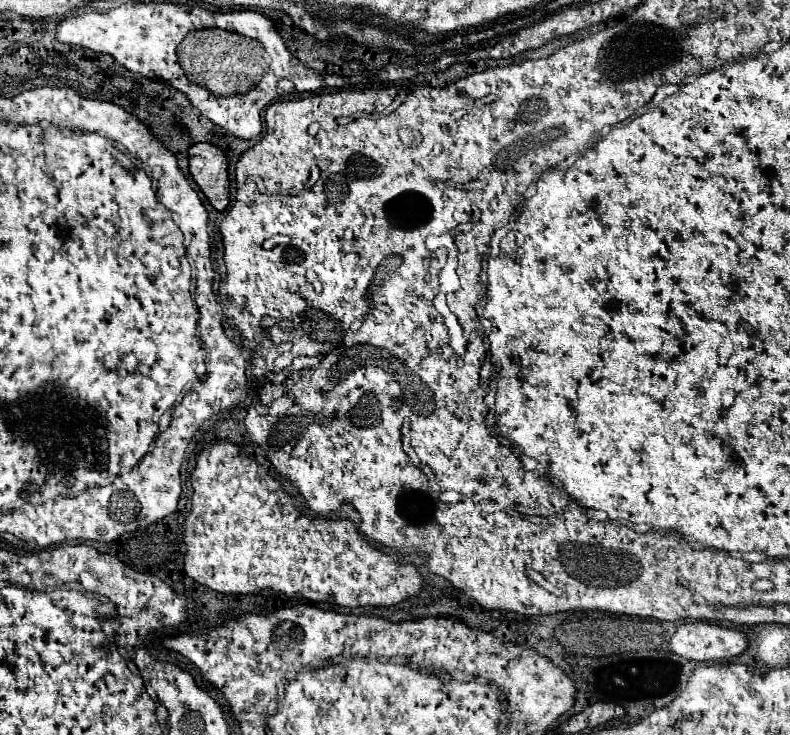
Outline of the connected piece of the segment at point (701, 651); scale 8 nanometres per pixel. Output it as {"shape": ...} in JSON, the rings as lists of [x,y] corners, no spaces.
{"shape":[[[684,623],[670,639],[672,653],[692,661],[728,661],[746,649],[746,637],[728,627],[710,623]]]}

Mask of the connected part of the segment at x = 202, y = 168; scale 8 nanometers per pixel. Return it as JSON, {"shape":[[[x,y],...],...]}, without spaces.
{"shape":[[[196,143],[190,147],[190,173],[210,205],[216,211],[224,211],[230,203],[228,159],[222,149],[210,143]]]}

